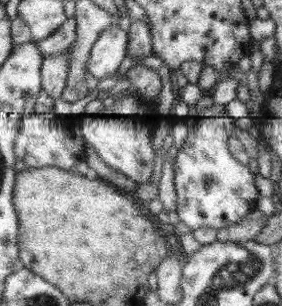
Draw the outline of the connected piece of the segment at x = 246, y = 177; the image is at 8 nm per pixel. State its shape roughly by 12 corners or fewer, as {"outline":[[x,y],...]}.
{"outline":[[195,114],[172,150],[190,231],[241,222],[254,173],[227,149],[232,118]]}

